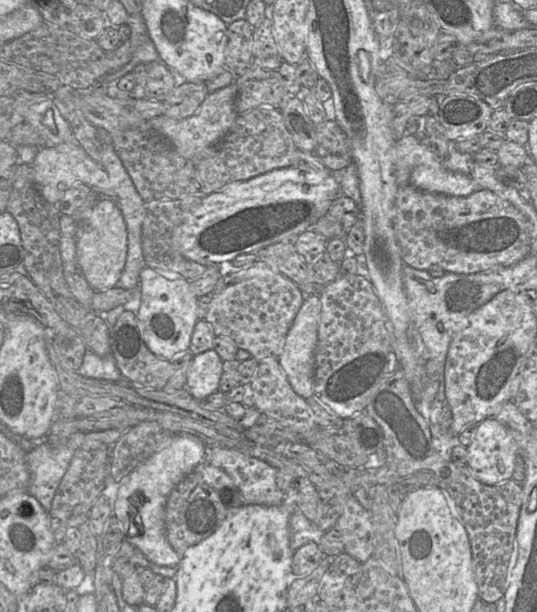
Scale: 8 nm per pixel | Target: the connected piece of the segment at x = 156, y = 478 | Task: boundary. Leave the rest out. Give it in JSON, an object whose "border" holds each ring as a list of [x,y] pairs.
{"border":[[[176,435],[168,446],[151,455],[121,485],[115,501],[115,515],[123,525],[125,538],[153,563],[177,567],[181,557],[168,542],[165,530],[167,499],[173,488],[195,466],[206,460],[208,446],[196,437]]]}

